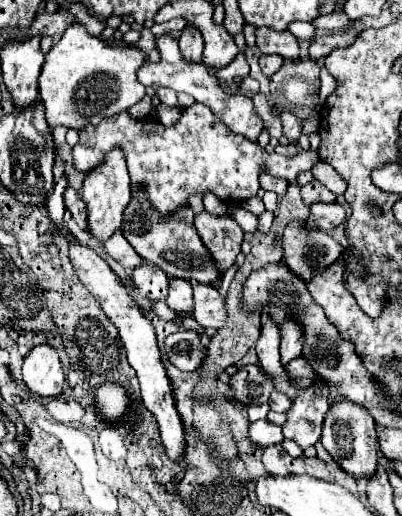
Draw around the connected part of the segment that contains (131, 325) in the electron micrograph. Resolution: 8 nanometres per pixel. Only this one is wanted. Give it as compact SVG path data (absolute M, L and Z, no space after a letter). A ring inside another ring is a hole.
M73 242L69 256L71 256L71 262L77 270L77 276L81 278L85 288L95 296L95 300L103 306L105 314L113 320L113 324L119 330L119 336L121 336L123 346L127 350L129 364L137 372L137 378L139 378L139 384L141 384L143 404L159 422L161 442L165 446L167 456L171 460L181 460L181 456L183 456L183 422L181 422L181 416L175 408L175 400L173 400L173 394L171 394L171 382L169 382L167 370L161 362L161 352L159 352L159 346L157 346L157 336L155 336L153 324L145 318L141 308L133 302L133 298L127 294L125 286L121 284L121 280L115 276L115 272L109 268L109 264L101 256L97 256L91 248L79 246L77 242Z

